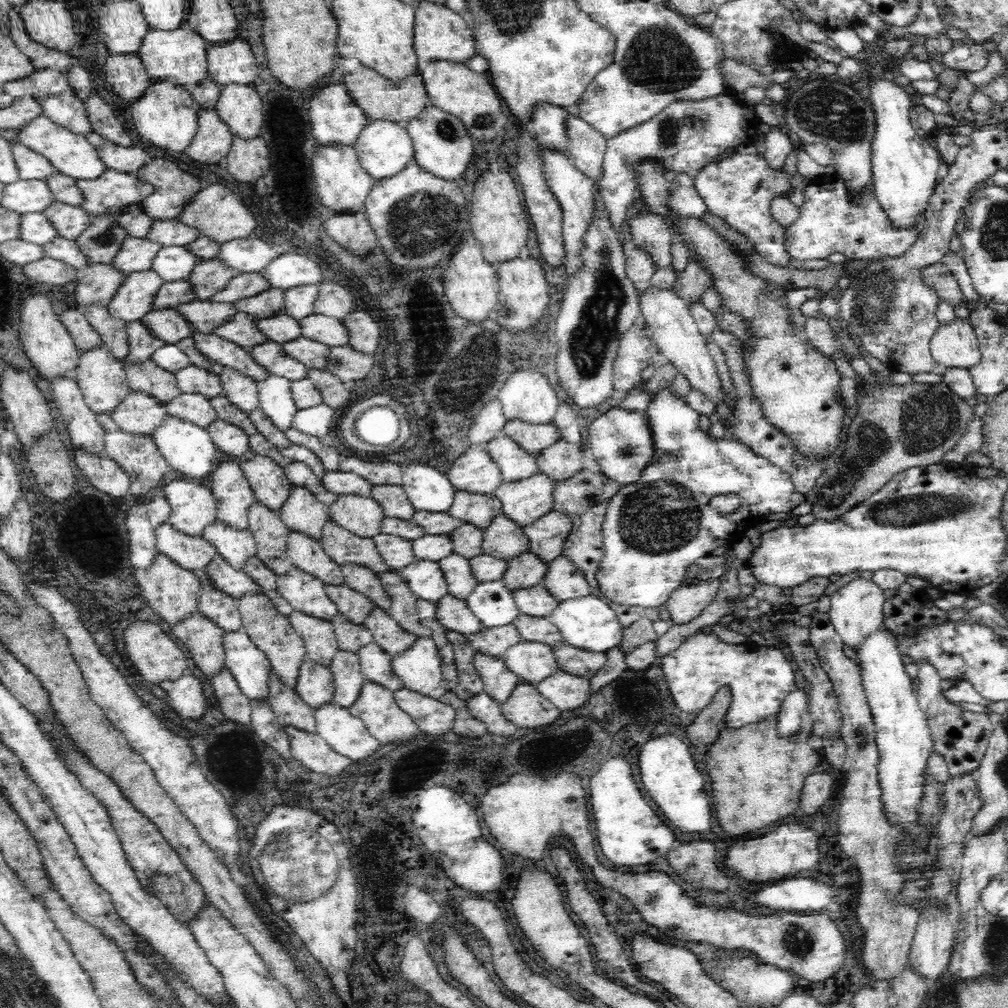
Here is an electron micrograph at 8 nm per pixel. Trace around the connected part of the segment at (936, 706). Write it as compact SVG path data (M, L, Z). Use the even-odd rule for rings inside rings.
M918 662L918 690L916 692L920 708L926 713L929 731L933 740L933 750L944 757L947 762L949 776L960 776L962 772L973 773L984 758L989 738L992 736L994 724L988 713L964 710L942 695L941 676L927 662Z

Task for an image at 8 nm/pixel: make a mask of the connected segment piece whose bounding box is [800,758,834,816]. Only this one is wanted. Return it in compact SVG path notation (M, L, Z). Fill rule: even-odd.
M822 758L816 772L806 778L804 792L802 792L802 798L800 798L800 810L802 810L804 816L816 814L826 804L834 790L832 777L828 774L826 767L828 767L828 764Z

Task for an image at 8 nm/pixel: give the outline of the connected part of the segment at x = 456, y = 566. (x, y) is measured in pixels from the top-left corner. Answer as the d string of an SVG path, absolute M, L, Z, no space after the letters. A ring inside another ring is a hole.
M452 553L439 561L440 568L447 581L447 591L454 598L465 599L472 594L479 583L471 571L471 563L467 557Z

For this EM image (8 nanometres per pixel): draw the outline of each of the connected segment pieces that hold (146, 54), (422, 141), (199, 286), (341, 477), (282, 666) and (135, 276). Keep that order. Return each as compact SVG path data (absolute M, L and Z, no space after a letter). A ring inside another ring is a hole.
M186 26L165 32L150 30L137 54L152 80L170 80L190 91L208 77L207 44L200 34Z
M427 104L418 116L407 122L406 127L413 142L413 159L420 164L420 168L444 180L454 180L458 176L464 176L474 154L473 138L457 116Z
M216 258L198 261L187 278L191 282L196 299L210 300L215 292L224 290L226 284L236 275L238 272Z
M326 471L320 480L329 492L338 496L351 493L356 496L371 497L373 490L373 485L368 480L354 472Z
M245 593L238 599L238 602L244 632L251 638L252 643L268 657L271 662L271 672L275 672L288 688L295 690L300 664L308 659L303 639L295 632L289 618L280 614L265 594Z
M151 268L131 272L110 299L107 307L111 309L112 316L117 316L126 323L141 320L152 310L156 292L163 284L159 273Z

